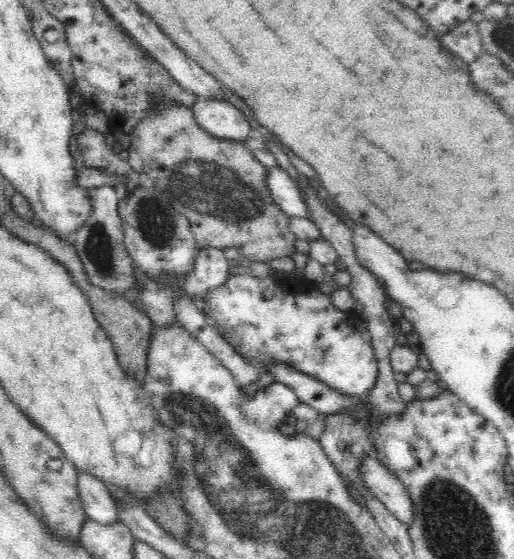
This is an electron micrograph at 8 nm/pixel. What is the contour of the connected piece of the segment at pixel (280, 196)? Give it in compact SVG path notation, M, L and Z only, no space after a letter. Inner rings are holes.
M279 166L267 168L266 186L269 188L271 200L279 209L292 217L306 217L305 201L300 195L295 182L289 174Z

